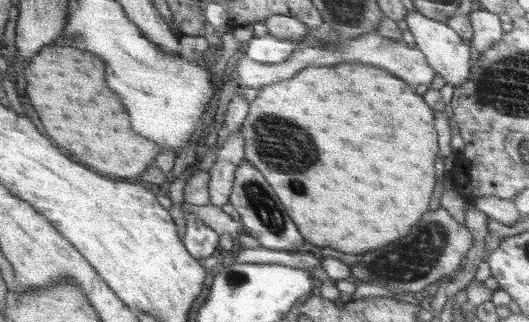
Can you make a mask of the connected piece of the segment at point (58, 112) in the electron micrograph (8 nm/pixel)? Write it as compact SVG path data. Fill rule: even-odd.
M47 45L24 67L29 100L45 132L77 162L85 162L103 174L135 178L160 154L159 146L135 134L119 96L105 86L105 64L86 50Z

